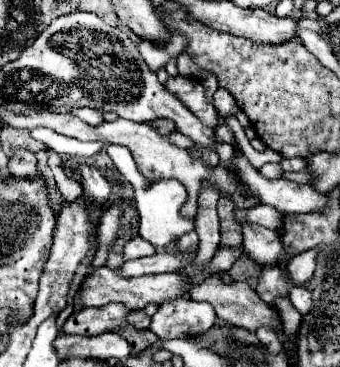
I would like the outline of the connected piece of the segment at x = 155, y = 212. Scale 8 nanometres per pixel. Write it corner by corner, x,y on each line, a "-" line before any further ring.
110,144
106,148
108,156
112,158
116,170
126,178
126,182
132,184
134,188
134,200
136,200
136,208
138,208
138,216
140,216
140,228
138,228
138,234
148,240
152,246
156,248
162,248
162,246
168,246
172,244
176,238
180,238
182,234
194,230
194,220
188,220
188,218
182,218
180,216
180,206
186,202
186,188
176,182
176,180
158,180
158,182
152,182
152,184
146,184
146,180
142,178
142,174
138,172
136,164
134,164
134,158
132,154
124,148
124,146
118,146
118,144

